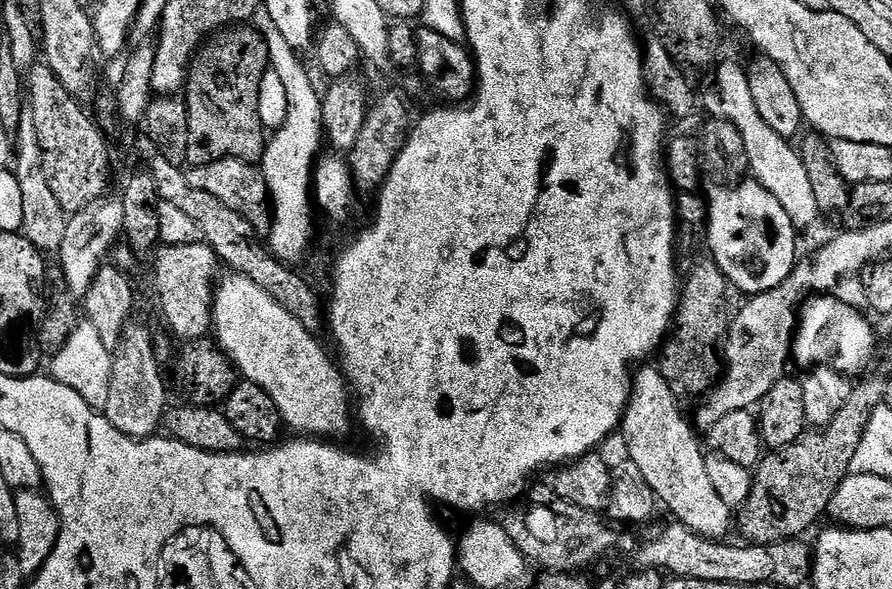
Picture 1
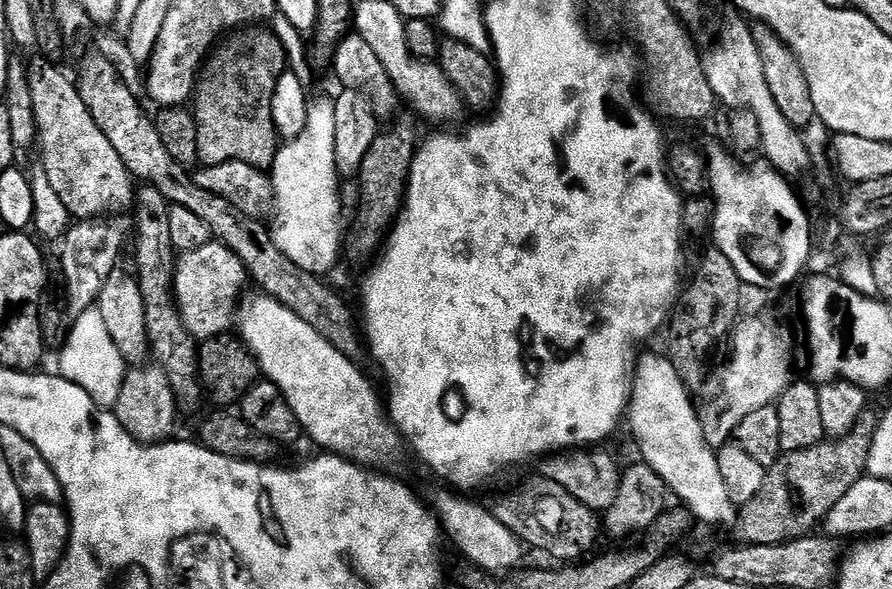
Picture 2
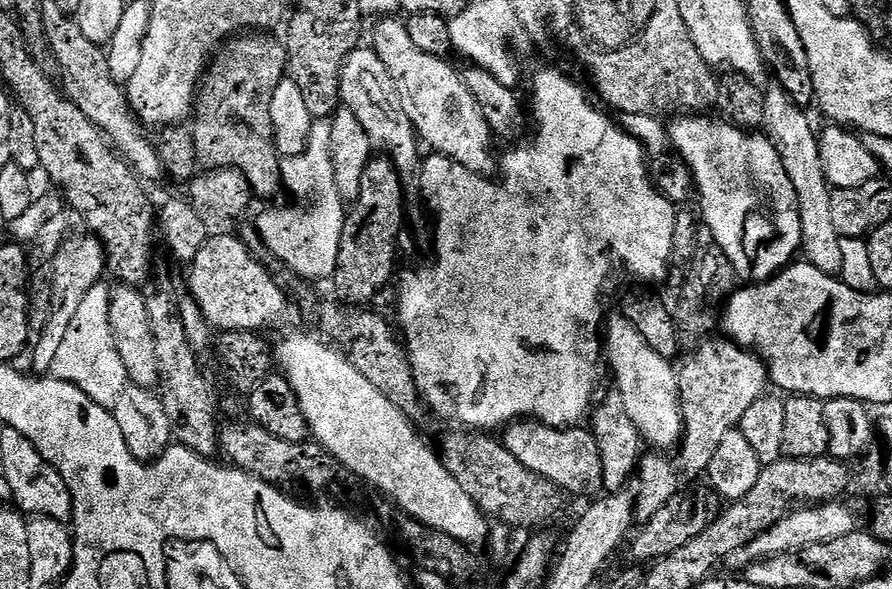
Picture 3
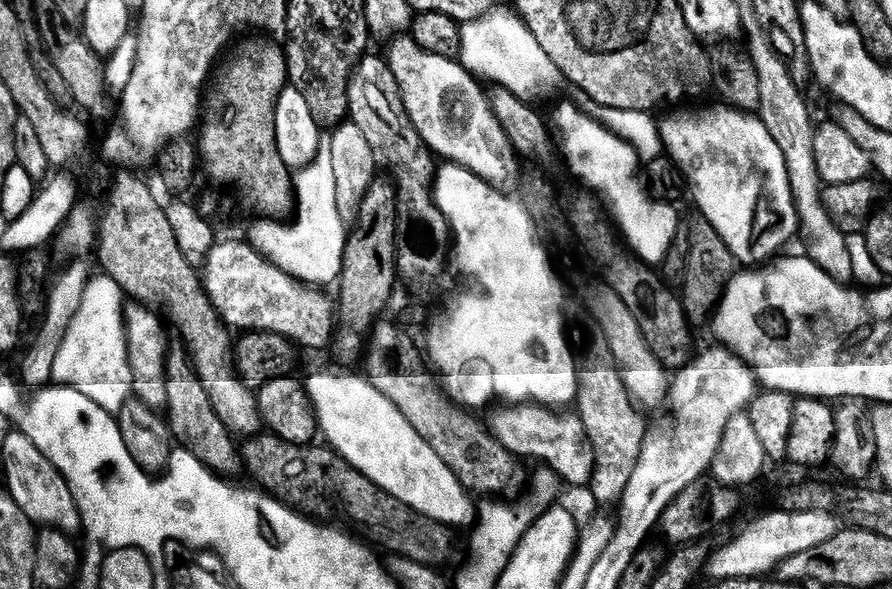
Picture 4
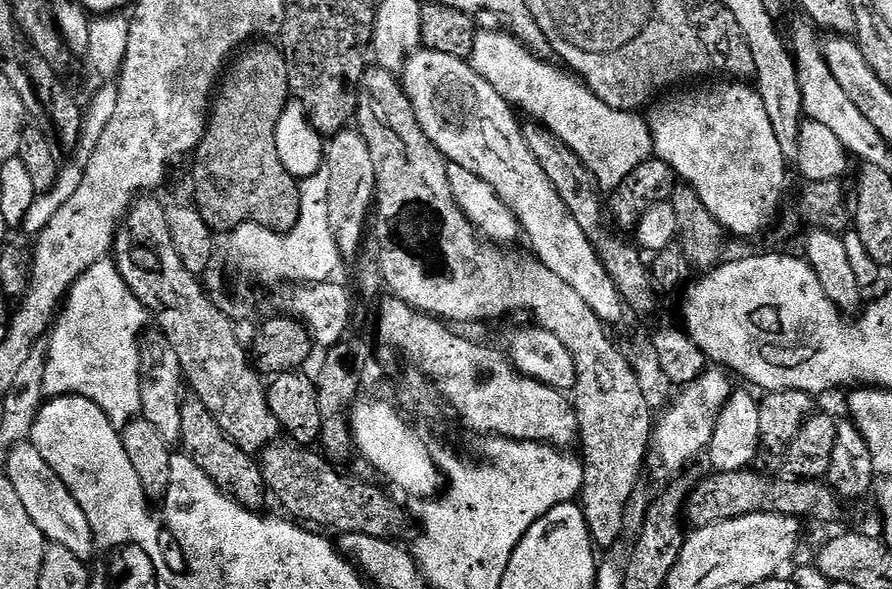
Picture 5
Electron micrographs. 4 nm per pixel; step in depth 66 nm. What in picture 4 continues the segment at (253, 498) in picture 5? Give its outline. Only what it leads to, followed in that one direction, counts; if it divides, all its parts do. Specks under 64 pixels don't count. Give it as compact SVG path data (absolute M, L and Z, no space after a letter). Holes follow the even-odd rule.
M174 346L169 349L165 360L165 375L167 400L164 408L171 437L173 439L176 437L179 447L186 449L188 453L194 454L216 476L227 480L233 479L232 476L236 476L243 471L243 457L237 445L235 448L233 437L214 414L208 396L206 396L206 391L195 376L183 347Z

